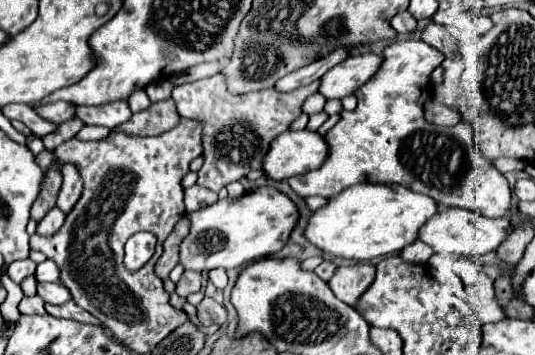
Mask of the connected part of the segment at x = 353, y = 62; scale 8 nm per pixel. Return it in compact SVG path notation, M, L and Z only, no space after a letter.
M359 54L359 56L349 56L341 64L333 66L321 76L321 86L319 94L323 94L327 100L331 98L345 98L351 96L365 80L375 72L379 66L381 56L375 54Z

